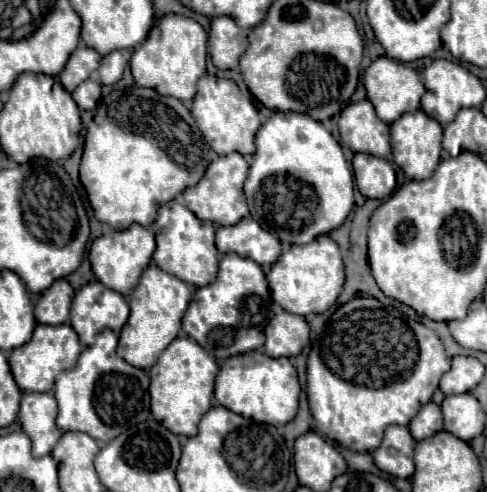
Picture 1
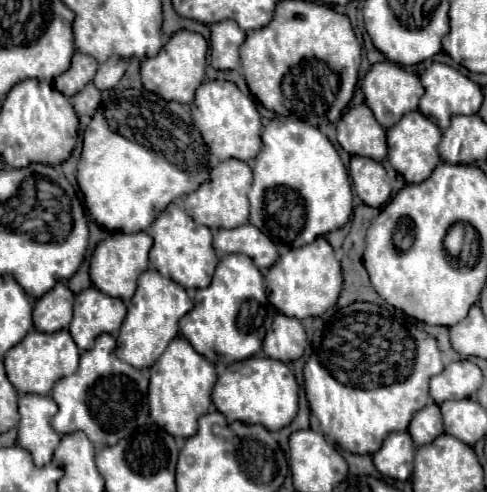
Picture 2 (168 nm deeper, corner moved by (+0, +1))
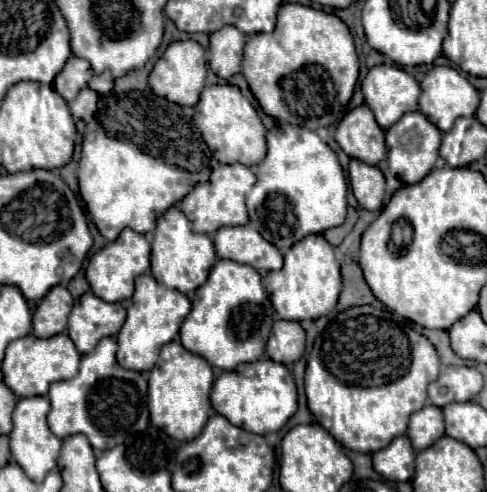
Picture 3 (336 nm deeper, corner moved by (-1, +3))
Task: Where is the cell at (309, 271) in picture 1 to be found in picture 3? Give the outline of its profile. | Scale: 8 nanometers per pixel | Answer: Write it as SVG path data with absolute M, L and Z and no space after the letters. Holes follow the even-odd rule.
M321 234L305 236L289 248L285 254L285 266L279 272L269 272L263 278L263 284L275 312L283 320L301 322L329 314L335 308L341 292L341 272L333 254L333 246Z

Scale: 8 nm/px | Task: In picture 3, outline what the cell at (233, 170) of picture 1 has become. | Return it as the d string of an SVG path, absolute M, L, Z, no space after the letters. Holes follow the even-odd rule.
M223 164L211 172L207 184L195 184L195 188L179 202L183 214L195 224L197 232L213 234L223 226L245 226L249 222L245 196L255 186L255 174L243 164Z

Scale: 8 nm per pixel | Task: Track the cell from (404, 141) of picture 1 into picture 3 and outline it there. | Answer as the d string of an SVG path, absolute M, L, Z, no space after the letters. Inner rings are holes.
M409 112L387 130L385 142L387 142L387 162L391 174L405 184L417 184L431 172L431 168L437 162L441 132L421 112Z

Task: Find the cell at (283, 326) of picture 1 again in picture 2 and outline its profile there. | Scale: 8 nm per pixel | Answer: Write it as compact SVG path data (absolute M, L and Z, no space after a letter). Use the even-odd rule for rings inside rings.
M276 314L272 328L264 338L264 352L268 358L280 362L298 360L306 350L306 332L298 318Z

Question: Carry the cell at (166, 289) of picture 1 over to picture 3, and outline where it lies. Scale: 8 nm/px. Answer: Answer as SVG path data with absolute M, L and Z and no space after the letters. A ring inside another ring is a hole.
M143 274L135 280L135 292L127 302L127 320L117 336L117 360L123 368L135 372L147 372L153 368L163 344L171 342L179 334L179 326L191 310L191 302L179 290L161 286L151 274Z

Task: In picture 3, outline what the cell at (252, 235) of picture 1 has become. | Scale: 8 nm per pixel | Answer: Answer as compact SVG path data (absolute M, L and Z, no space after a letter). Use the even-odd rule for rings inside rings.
M251 226L219 228L213 236L215 252L219 258L229 258L239 264L251 264L255 270L279 270L283 266L281 252L263 240Z

